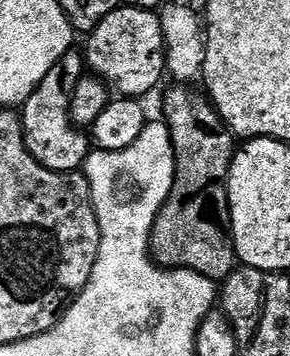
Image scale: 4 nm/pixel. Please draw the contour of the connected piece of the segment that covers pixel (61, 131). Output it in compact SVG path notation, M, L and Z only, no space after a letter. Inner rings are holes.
M69 51L66 55L62 55L62 59L58 59L58 63L50 67L46 79L42 79L42 83L22 106L24 142L30 155L34 155L34 159L38 159L42 167L59 173L75 173L83 170L90 152L89 134L75 125L70 113L72 92L86 73L85 54L76 52Z

